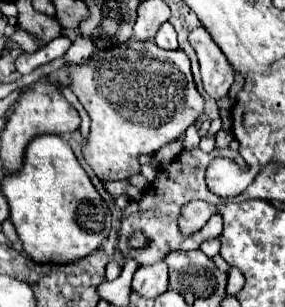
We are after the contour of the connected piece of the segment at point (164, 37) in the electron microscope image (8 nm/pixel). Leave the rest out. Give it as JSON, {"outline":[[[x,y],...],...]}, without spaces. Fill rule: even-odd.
{"outline":[[[165,22],[159,28],[159,32],[155,34],[155,44],[161,46],[161,48],[167,48],[167,50],[175,50],[177,48],[177,32],[169,22]]]}

